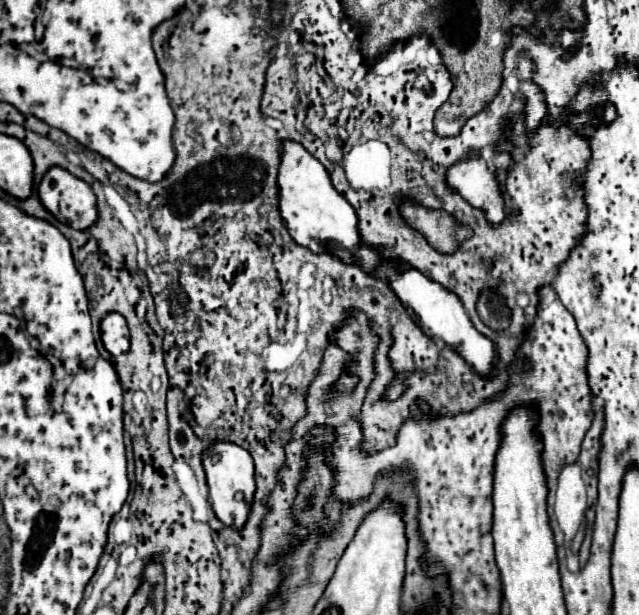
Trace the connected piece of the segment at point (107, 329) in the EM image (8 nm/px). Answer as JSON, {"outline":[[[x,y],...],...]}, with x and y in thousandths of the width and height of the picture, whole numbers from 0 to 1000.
{"outline":[[[169,509],[156,528],[160,558],[178,580],[191,577],[203,564],[203,545],[197,532],[197,519],[188,509]]]}

